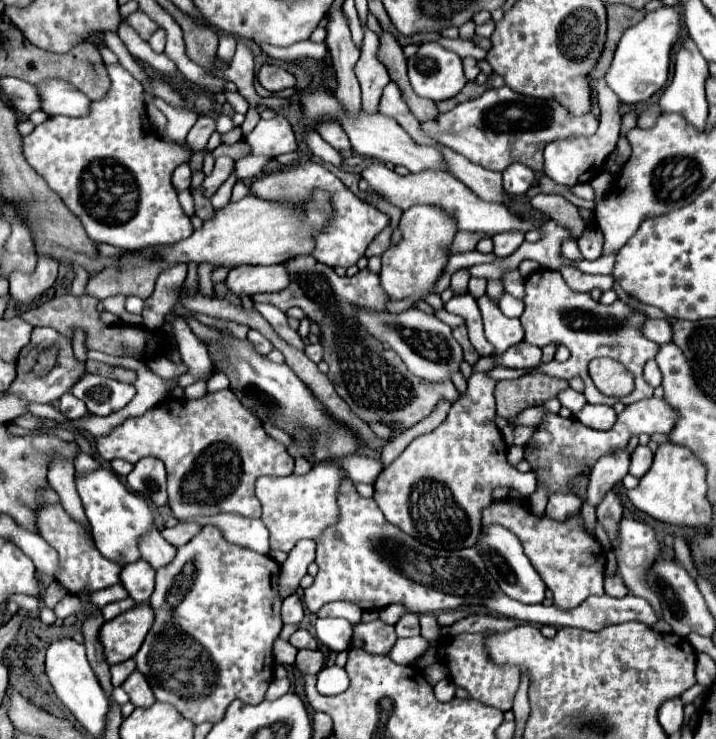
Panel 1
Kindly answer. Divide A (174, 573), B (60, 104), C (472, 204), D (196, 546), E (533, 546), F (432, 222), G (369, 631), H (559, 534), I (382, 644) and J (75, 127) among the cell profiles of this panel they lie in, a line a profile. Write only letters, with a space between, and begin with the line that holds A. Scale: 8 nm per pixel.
A D
B
C
E H
F
G I
J

